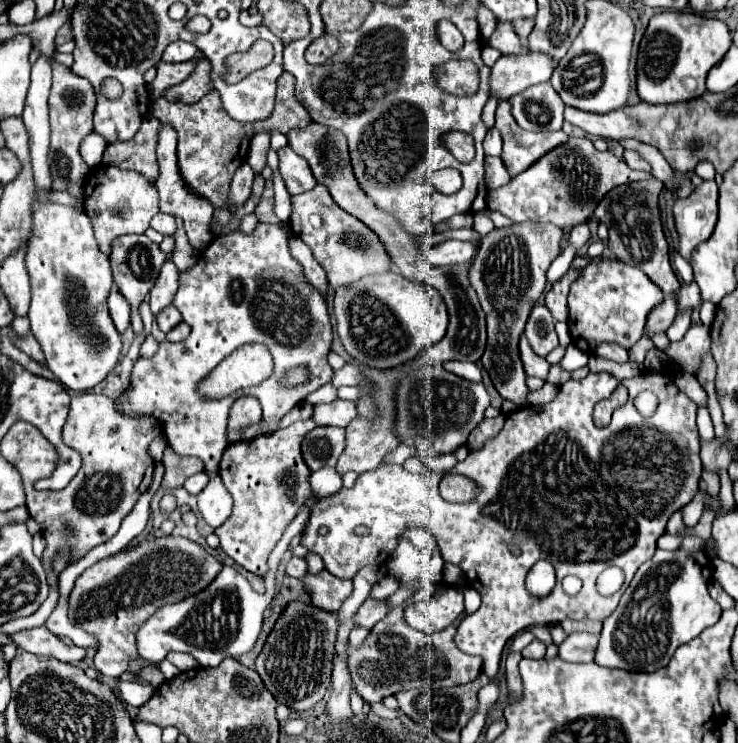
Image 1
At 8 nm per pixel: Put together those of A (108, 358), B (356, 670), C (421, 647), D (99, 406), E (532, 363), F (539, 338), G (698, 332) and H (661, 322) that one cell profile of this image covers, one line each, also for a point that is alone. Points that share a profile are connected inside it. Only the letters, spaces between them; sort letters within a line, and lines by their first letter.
A
B C
D
E
F
G
H

